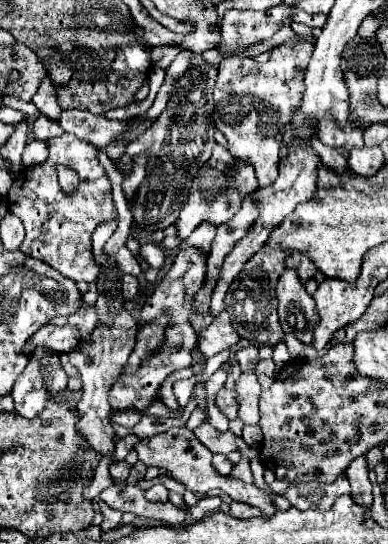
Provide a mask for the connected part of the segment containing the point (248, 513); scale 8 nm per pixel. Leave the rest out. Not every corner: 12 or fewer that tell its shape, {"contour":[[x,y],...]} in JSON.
{"contour":[[230,503],[230,515],[236,519],[260,515],[260,509],[246,503]]}

